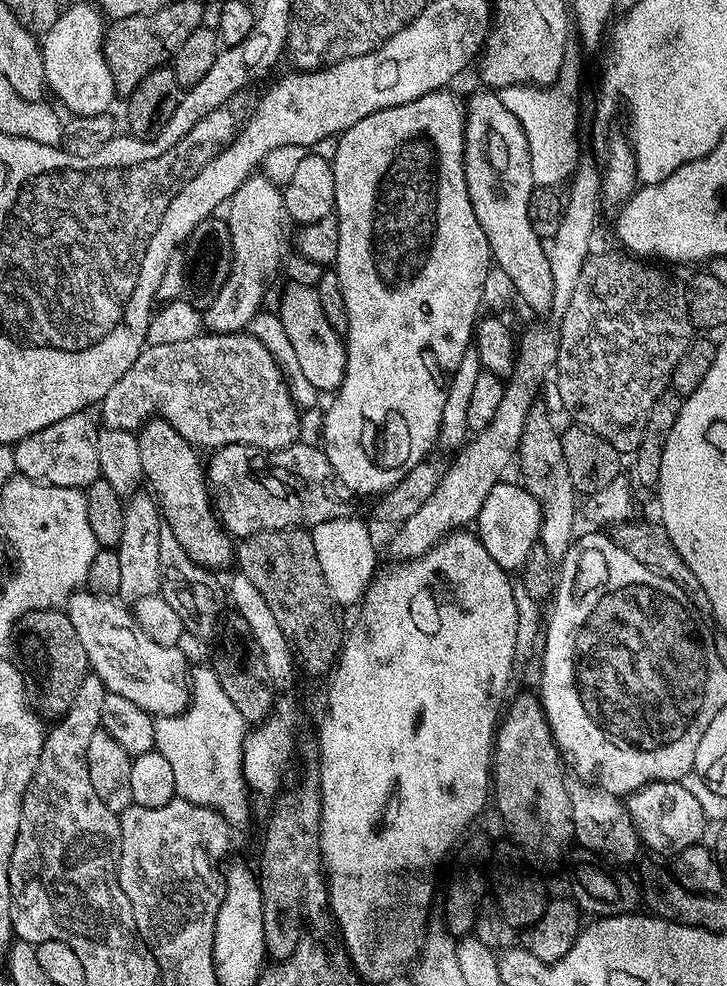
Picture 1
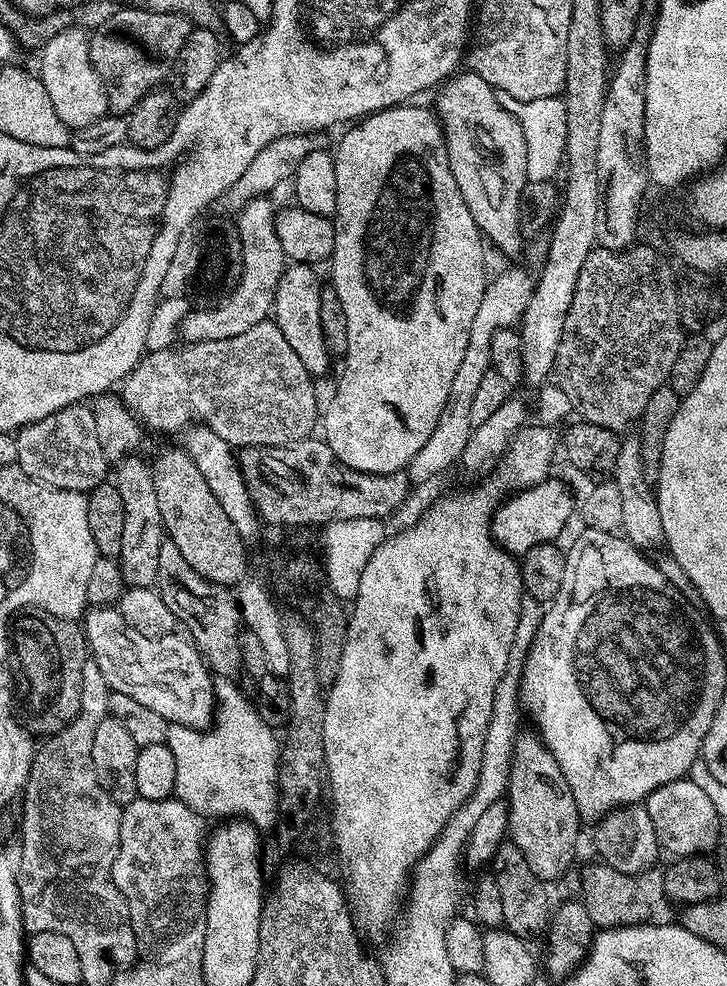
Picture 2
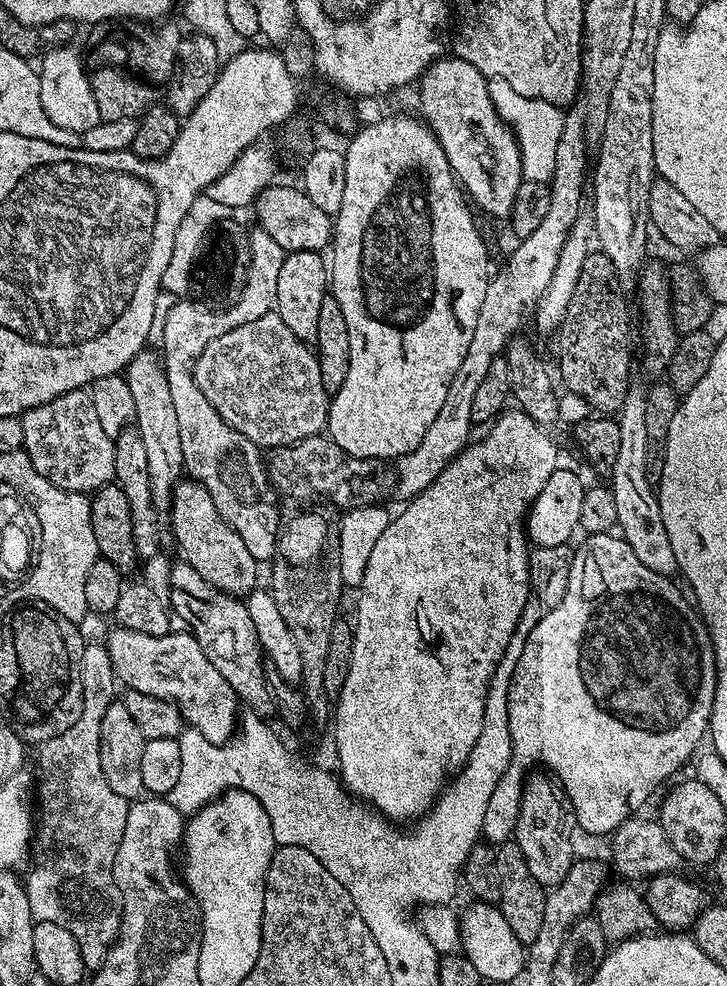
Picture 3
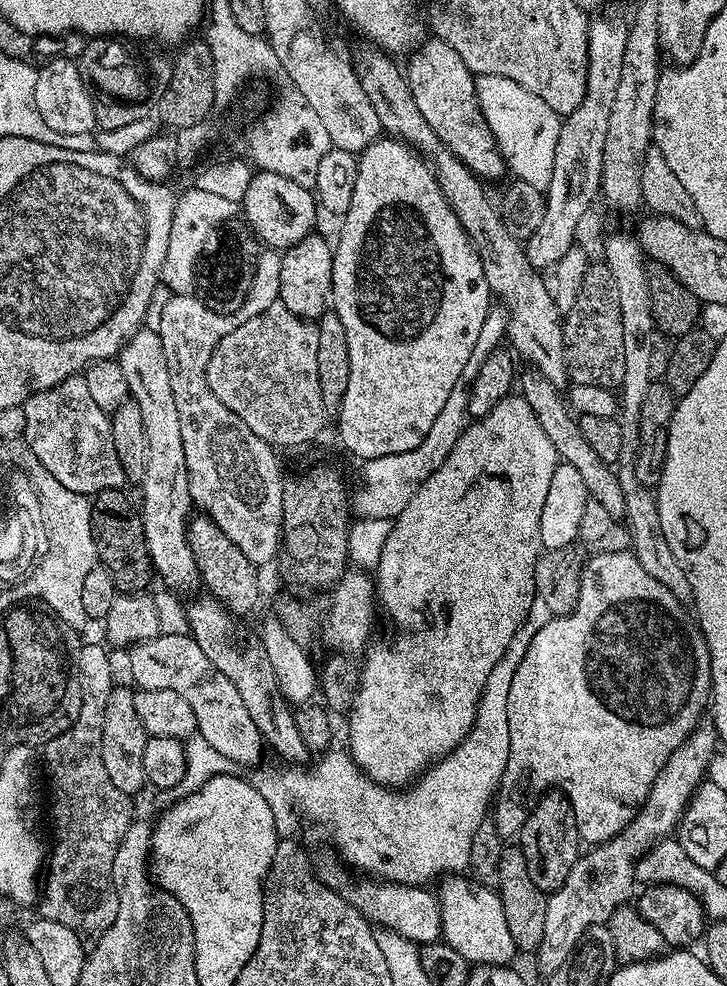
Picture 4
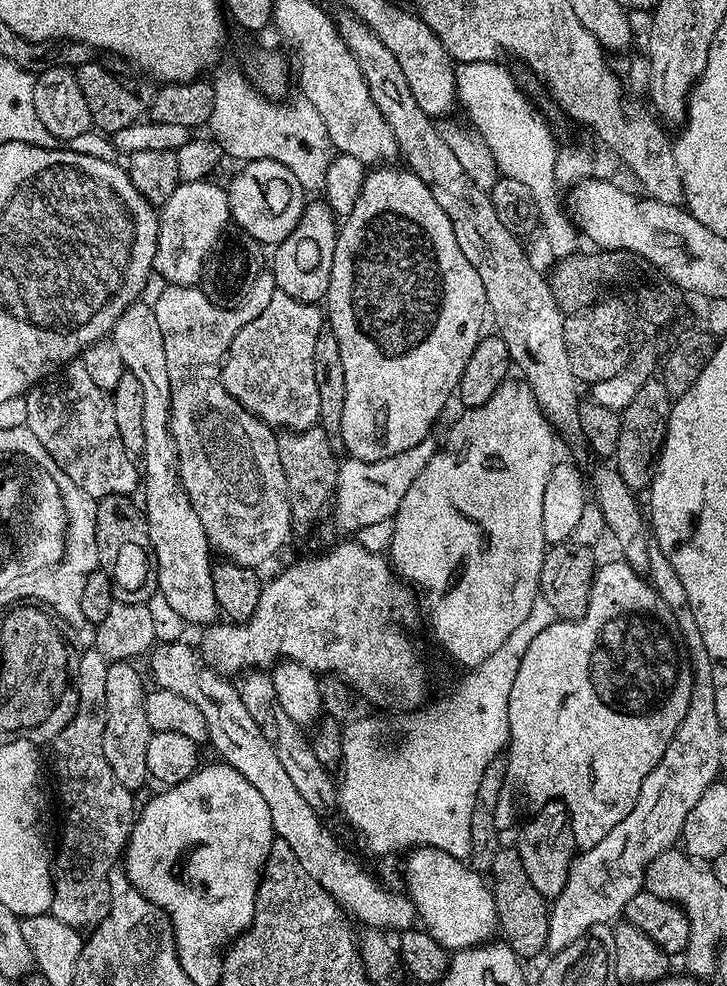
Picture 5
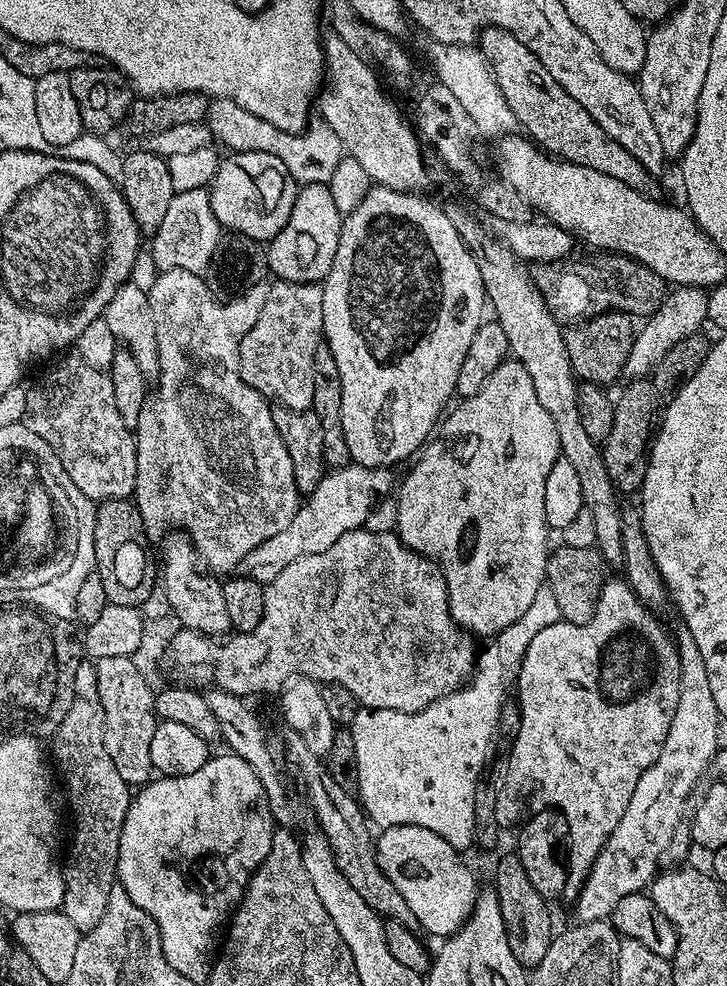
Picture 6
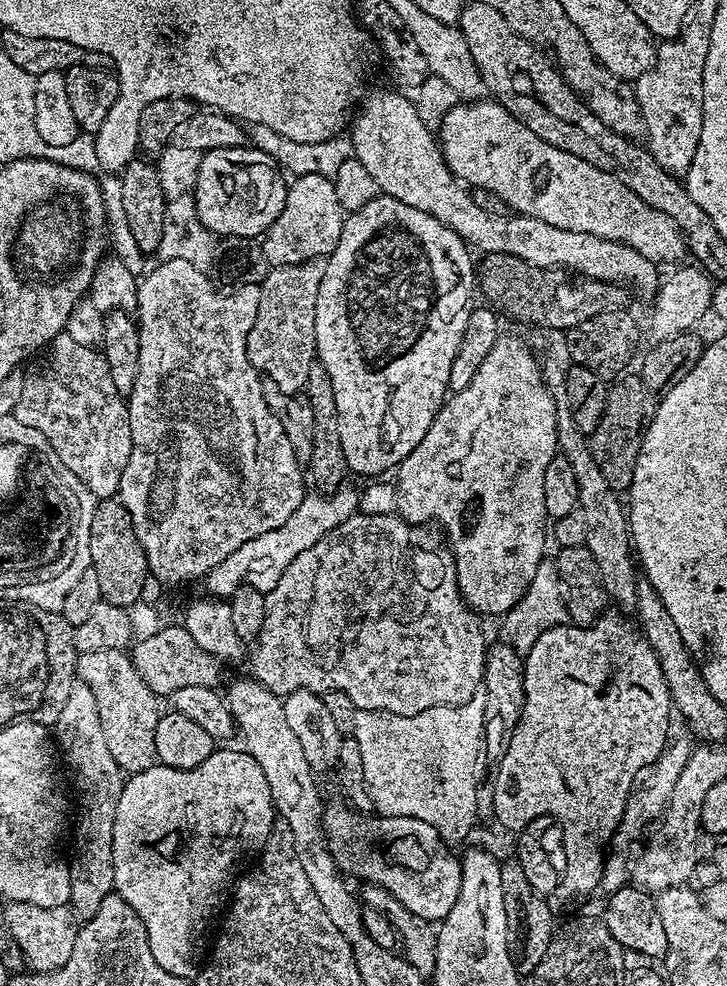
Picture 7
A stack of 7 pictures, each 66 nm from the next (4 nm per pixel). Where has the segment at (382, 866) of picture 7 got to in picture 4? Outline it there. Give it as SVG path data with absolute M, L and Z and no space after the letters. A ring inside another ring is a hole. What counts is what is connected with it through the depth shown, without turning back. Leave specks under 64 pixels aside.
M464 874L445 875L439 884L443 943L458 950L458 954L462 954L462 958L466 958L472 966L511 965L511 960L518 956L518 949L510 938L510 929L506 927L506 910L502 910L500 893L486 885L477 884Z

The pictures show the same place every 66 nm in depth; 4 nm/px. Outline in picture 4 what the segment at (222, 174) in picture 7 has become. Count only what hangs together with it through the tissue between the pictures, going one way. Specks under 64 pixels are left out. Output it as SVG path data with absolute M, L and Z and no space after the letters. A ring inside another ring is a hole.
M257 171L253 175L242 201L243 219L255 232L256 239L272 250L289 248L302 238L313 235L316 212L318 201L309 189L292 182L290 178L266 171Z

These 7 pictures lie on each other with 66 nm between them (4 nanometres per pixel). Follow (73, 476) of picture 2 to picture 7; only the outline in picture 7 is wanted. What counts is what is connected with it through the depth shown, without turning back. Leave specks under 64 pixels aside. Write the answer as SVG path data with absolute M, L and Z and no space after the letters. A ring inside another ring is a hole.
M61 334L55 336L43 355L32 363L27 365L28 372L23 373L22 398L18 400L14 413L16 420L46 437L60 464L73 472L92 496L115 497L120 490L122 470L126 470L126 462L130 462L132 431L125 393L114 386L114 378L110 376L110 366L103 351L82 346L82 342L74 342L72 336Z

